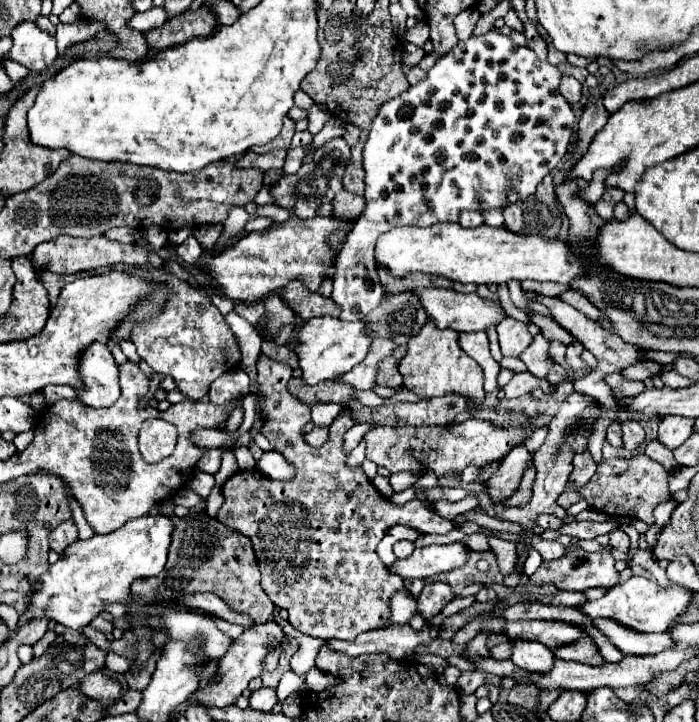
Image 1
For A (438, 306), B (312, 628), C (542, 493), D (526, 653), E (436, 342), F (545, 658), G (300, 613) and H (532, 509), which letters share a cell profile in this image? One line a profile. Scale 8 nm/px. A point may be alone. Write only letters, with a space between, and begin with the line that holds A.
A
B G
C H
D F
E

